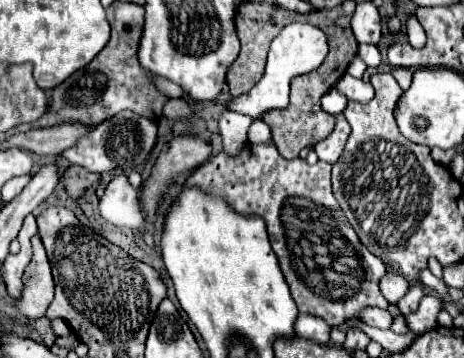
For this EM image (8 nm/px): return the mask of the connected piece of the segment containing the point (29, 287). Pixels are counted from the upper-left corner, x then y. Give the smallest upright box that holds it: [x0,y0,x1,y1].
[16,235,54,319]

